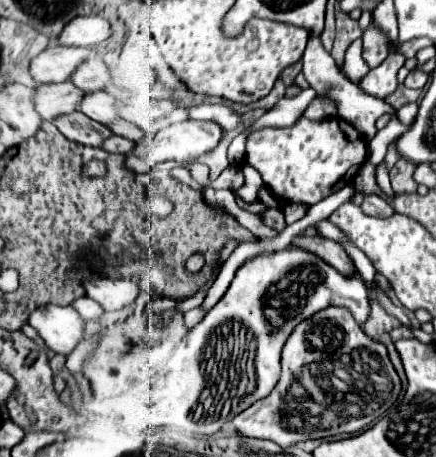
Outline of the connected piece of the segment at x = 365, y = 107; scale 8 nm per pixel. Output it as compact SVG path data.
M313 34L313 36L309 38L309 42L307 42L307 50L305 50L305 56L303 56L303 74L305 74L305 80L311 84L311 88L317 90L319 96L327 96L327 98L331 98L331 100L337 104L337 108L339 108L339 118L353 122L355 128L359 128L359 132L363 132L367 140L373 138L373 134L375 134L375 120L377 120L379 116L383 116L383 114L397 114L397 110L395 110L391 104L387 104L387 102L381 100L381 98L373 98L373 96L365 94L363 90L359 90L357 84L349 82L349 80L339 72L339 68L335 66L335 60L333 60L331 54L323 48L319 36L315 36L315 34Z

